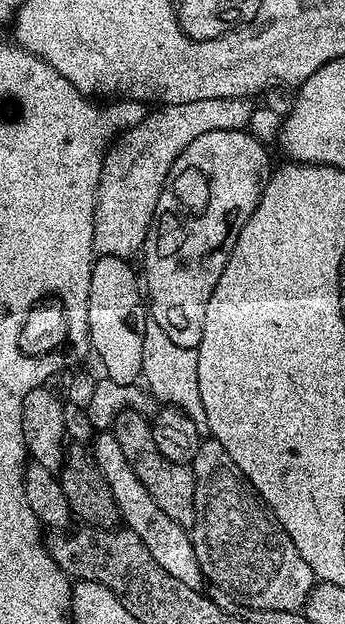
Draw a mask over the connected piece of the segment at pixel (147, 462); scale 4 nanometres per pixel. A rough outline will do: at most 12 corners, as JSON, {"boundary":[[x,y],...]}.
{"boundary":[[137,409],[111,428],[151,501],[179,526],[195,521],[192,466],[167,461]]}

